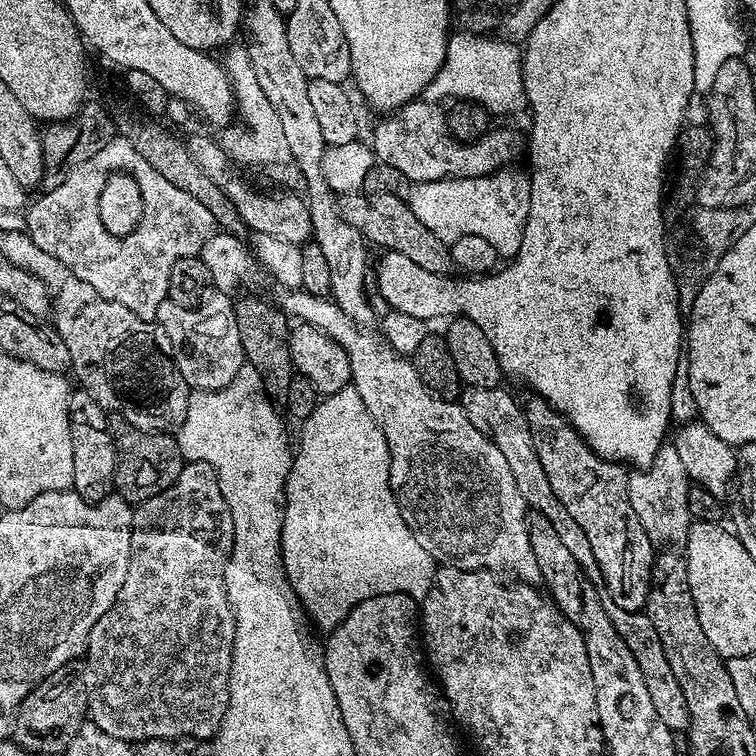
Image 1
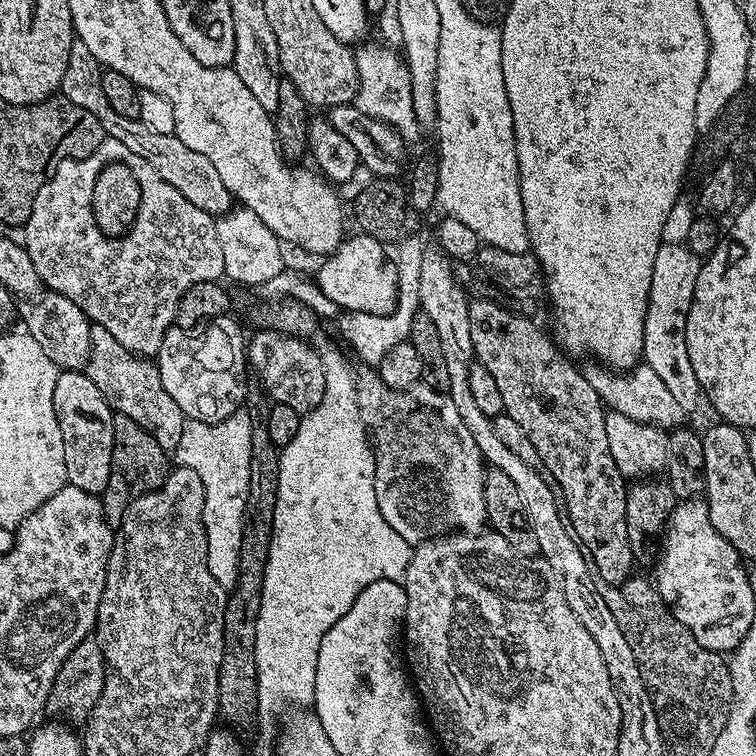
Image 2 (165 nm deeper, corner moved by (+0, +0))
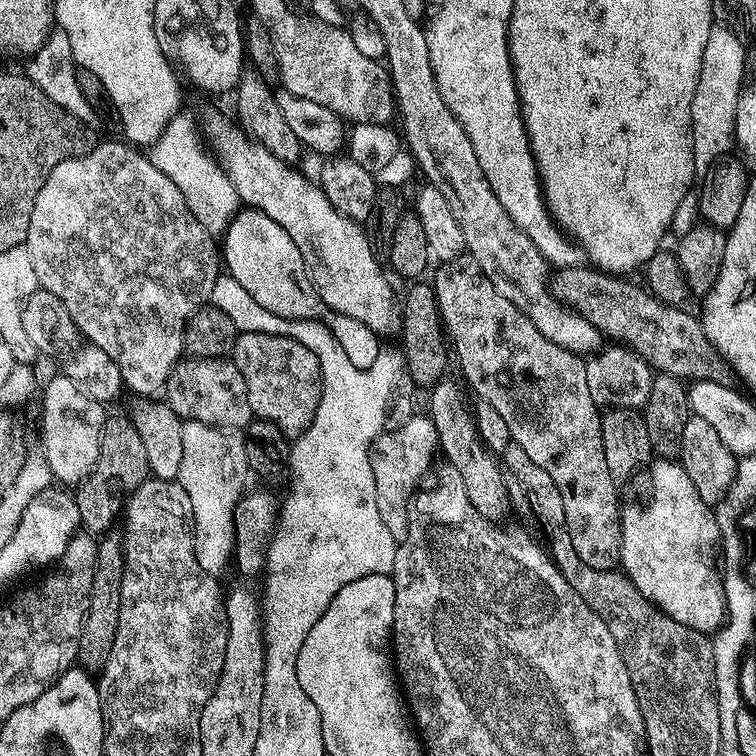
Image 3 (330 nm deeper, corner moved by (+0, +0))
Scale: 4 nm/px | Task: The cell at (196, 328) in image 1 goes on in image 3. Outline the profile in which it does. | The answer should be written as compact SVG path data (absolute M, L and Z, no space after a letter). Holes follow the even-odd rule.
M223 355L180 359L172 368L172 373L166 385L167 392L166 403L169 408L176 411L181 421L197 420L215 428L244 430L247 429L249 422L254 419L252 407L246 394L246 382L242 382L242 374L238 370L235 360L225 358Z

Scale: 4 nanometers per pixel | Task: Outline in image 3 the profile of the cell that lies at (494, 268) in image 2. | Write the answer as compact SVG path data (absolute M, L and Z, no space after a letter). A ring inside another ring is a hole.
M595 266L556 268L550 276L554 298L577 312L590 326L600 331L601 337L617 345L630 348L645 360L657 373L672 375L683 382L709 380L727 388L737 383L732 367L717 354L706 338L706 330L699 319L683 307L666 304L652 294L643 283L635 284L632 278L609 274Z

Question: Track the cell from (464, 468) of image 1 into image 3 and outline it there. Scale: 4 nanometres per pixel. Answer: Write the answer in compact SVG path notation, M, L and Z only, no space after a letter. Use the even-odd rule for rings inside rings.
M417 419L411 426L385 430L372 441L372 469L378 514L382 514L386 530L390 530L397 542L403 540L408 532L408 506L425 479L423 476L432 464L432 455L438 452L436 429L432 427L431 419L423 419Z

